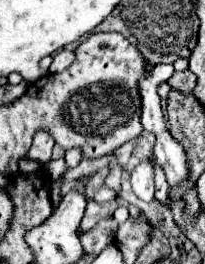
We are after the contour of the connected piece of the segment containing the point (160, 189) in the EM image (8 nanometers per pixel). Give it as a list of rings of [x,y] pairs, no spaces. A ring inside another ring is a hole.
[[[153,158],[153,168],[155,168],[155,198],[159,202],[165,202],[169,200],[169,184],[167,184],[167,178],[165,178],[165,172],[163,168],[157,164],[157,160]]]

